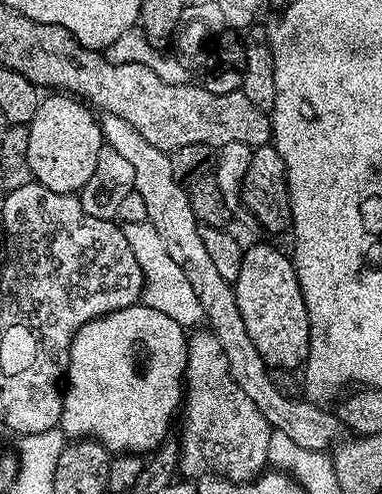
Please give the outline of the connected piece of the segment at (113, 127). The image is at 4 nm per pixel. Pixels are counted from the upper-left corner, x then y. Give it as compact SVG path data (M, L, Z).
M102 114L100 118L102 136L105 145L111 146L128 164L132 164L132 172L136 172L133 193L144 199L144 208L148 208L146 222L154 225L158 238L162 241L165 257L172 259L176 268L188 276L188 284L192 284L192 292L196 292L196 300L200 300L200 308L204 315L205 325L211 334L220 340L220 348L224 348L224 356L228 360L228 368L232 380L244 388L245 394L252 399L252 404L260 408L264 420L268 420L271 430L284 432L300 448L312 448L323 452L329 451L343 437L344 427L333 409L325 410L325 405L313 400L280 396L270 379L270 370L266 361L256 352L252 344L252 336L248 336L248 327L240 317L240 308L236 308L234 287L212 264L212 259L200 241L199 222L192 212L192 204L188 204L187 187L172 176L170 155L165 150L156 148L128 124L128 120L120 120L120 116Z

